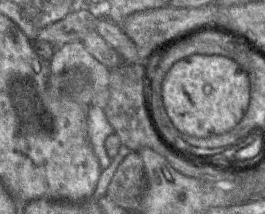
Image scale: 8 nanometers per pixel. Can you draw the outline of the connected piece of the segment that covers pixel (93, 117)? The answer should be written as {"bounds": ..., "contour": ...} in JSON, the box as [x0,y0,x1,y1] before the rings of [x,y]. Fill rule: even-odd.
{"bounds":[87,106,114,171],"contour":[[[90,106],[87,110],[87,125],[91,146],[103,171],[112,161],[107,155],[105,141],[114,133],[114,129],[108,122],[104,109],[94,106]]]}

